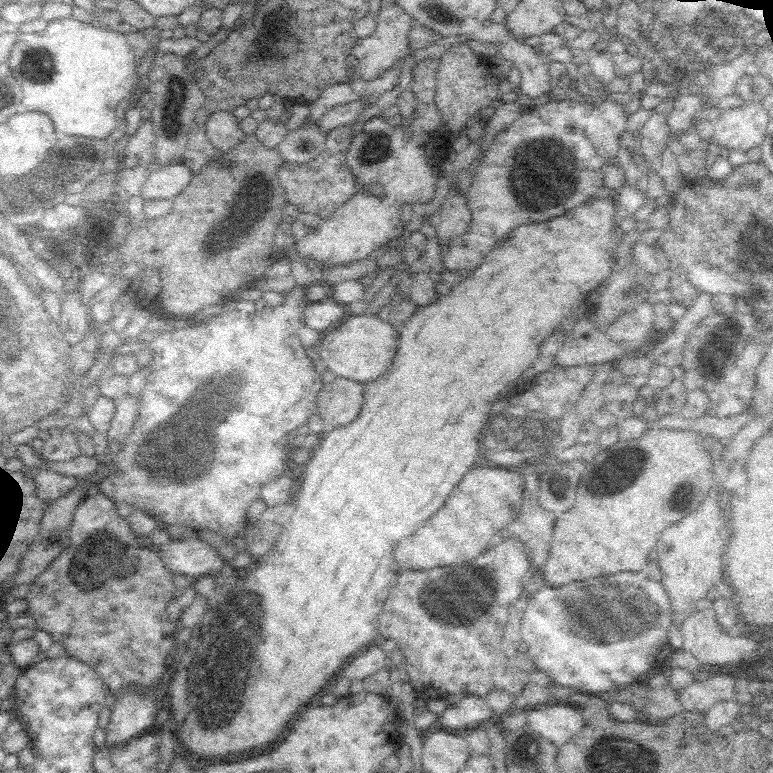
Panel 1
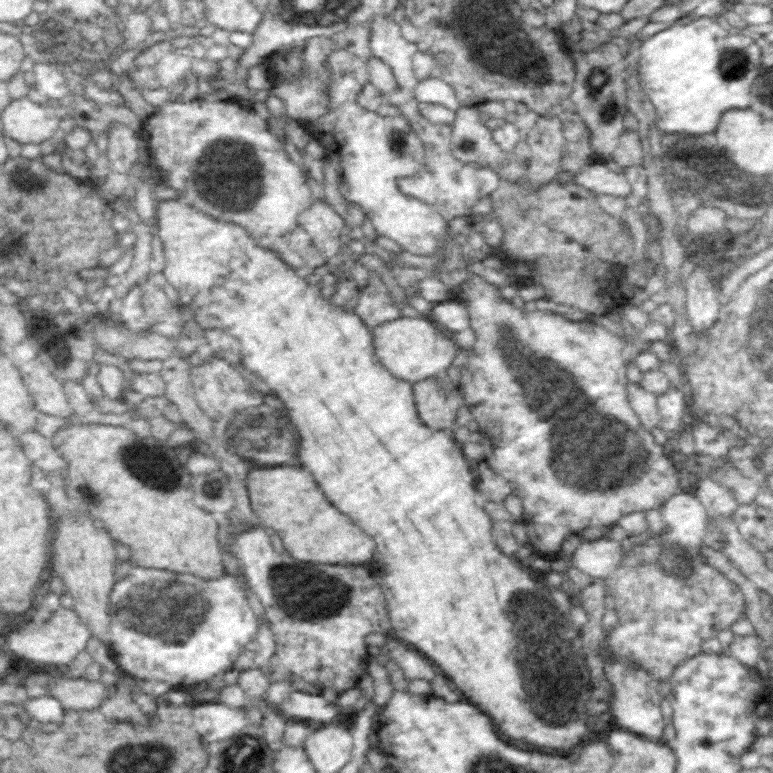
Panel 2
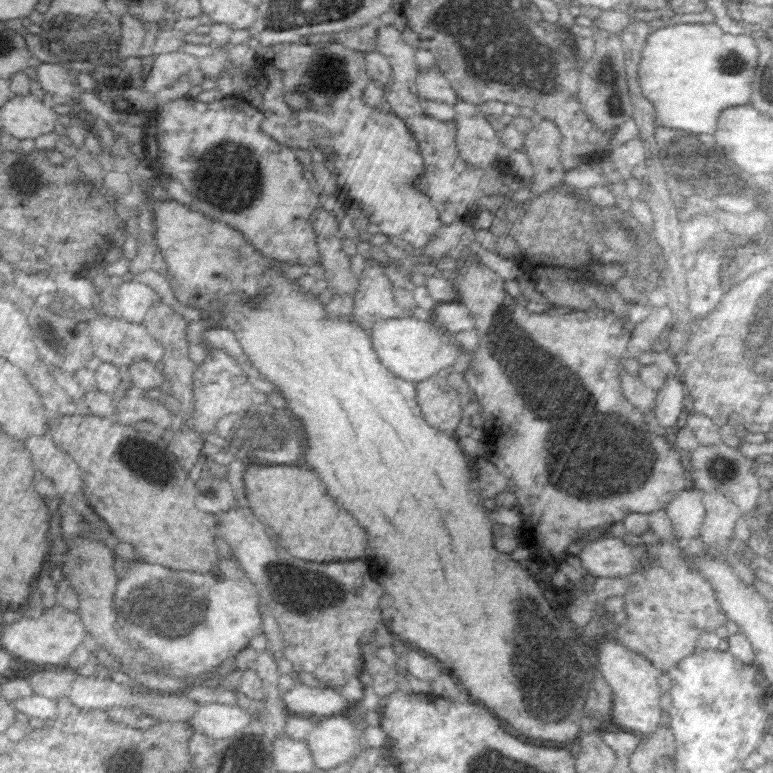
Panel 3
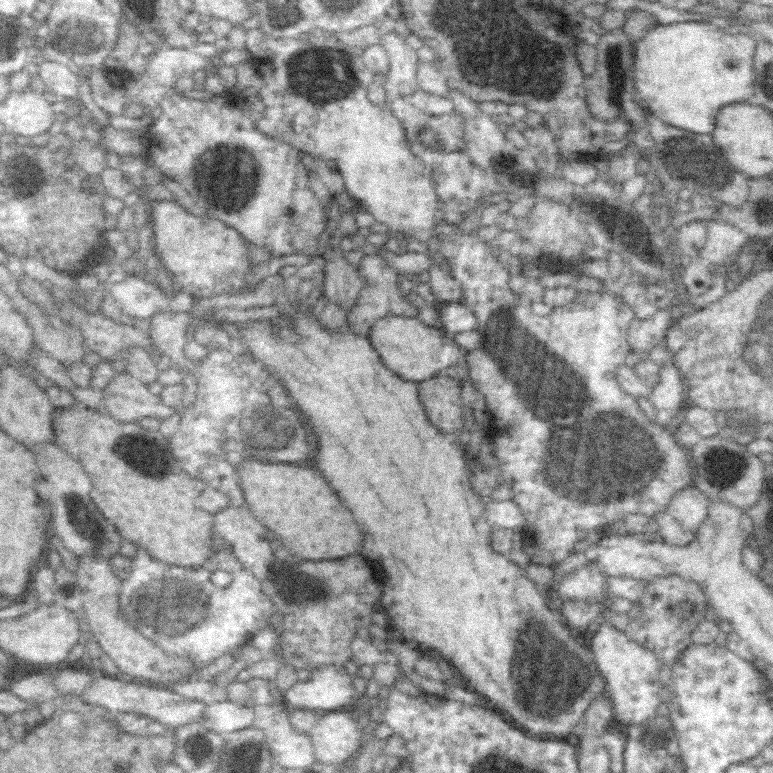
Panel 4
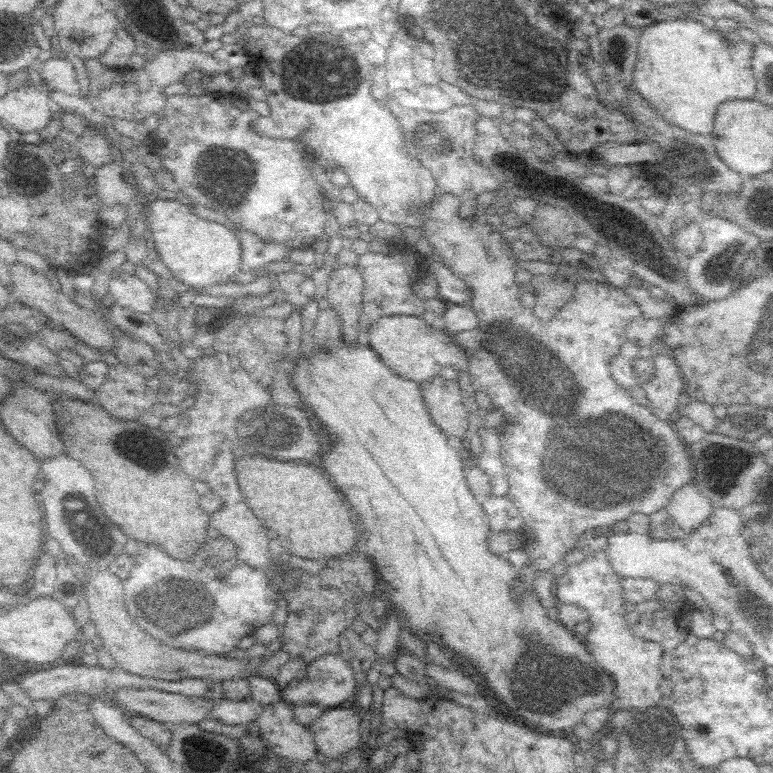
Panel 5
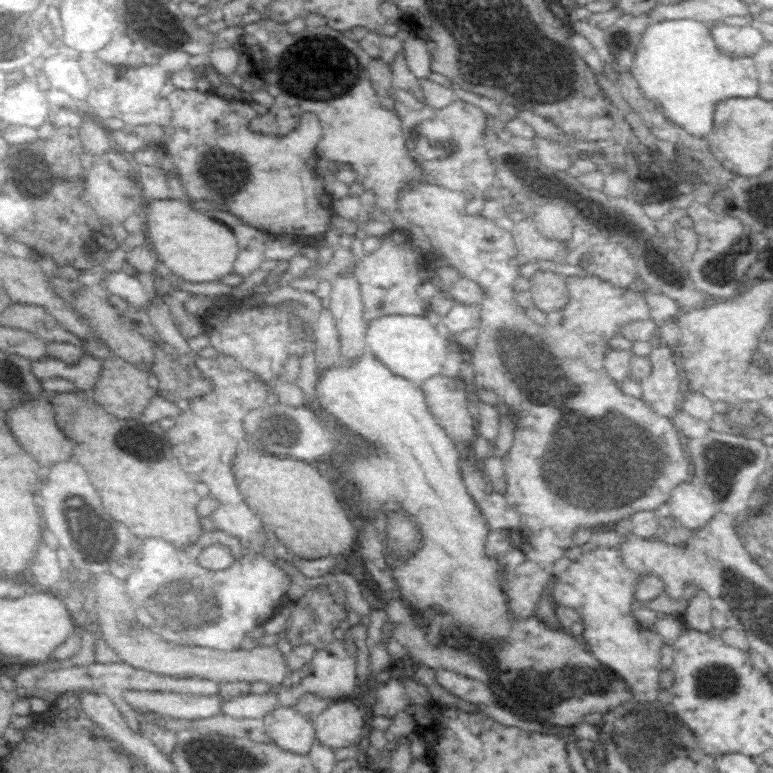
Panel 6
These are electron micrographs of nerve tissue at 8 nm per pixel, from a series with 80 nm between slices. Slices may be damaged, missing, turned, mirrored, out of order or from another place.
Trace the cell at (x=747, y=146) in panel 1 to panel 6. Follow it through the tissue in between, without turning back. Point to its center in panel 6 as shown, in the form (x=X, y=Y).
(x=25, y=105)

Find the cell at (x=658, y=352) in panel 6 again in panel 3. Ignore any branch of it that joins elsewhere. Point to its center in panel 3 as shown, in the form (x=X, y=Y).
(x=670, y=401)

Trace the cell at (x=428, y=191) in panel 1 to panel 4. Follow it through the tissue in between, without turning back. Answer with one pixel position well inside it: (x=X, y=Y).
(x=315, y=93)

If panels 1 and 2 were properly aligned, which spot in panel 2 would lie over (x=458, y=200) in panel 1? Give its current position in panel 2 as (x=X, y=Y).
(x=314, y=200)

